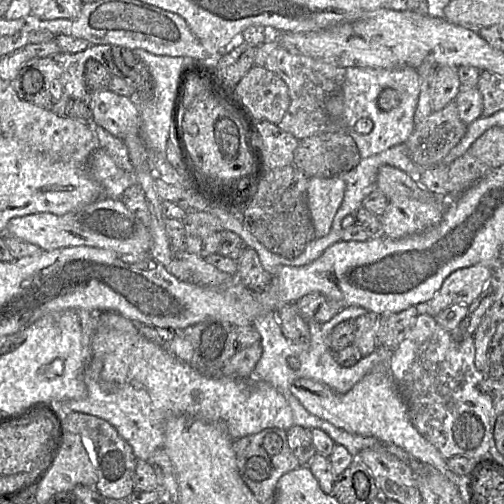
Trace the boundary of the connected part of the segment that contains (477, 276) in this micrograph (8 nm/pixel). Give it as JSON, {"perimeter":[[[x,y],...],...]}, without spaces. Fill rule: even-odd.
{"perimeter":[[[474,265],[451,273],[443,282],[437,294],[428,302],[428,314],[435,317],[452,305],[472,304],[487,286],[493,268],[487,265]]]}

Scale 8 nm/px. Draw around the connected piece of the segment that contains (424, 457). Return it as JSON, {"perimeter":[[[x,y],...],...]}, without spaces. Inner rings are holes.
{"perimeter":[[[390,363],[376,365],[344,394],[335,393],[327,385],[309,378],[297,379],[291,391],[308,412],[334,426],[353,434],[374,437],[384,444],[394,444],[412,458],[434,467],[448,478],[458,478],[448,470],[447,459],[412,424],[408,407],[397,389]]]}

